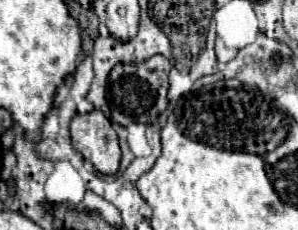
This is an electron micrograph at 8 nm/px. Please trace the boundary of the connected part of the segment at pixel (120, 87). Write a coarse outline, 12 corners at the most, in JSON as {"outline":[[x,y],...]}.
{"outline":[[154,55],[120,63],[108,105],[132,123],[154,123],[168,107],[172,63]]}

